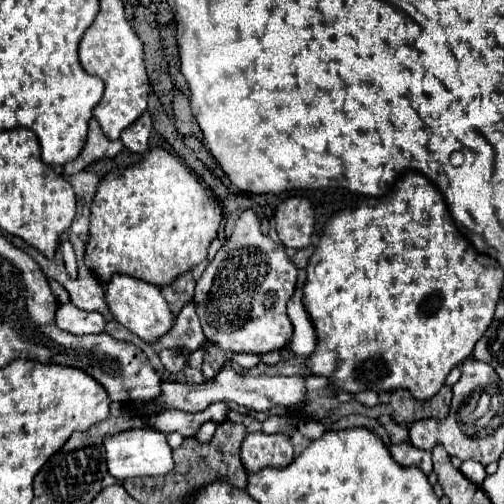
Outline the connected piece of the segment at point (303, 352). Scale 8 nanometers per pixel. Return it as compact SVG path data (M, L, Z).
M296 289L292 299L288 301L288 317L294 327L294 335L286 345L288 351L300 357L308 357L316 349L316 331L314 325L302 305L302 289Z

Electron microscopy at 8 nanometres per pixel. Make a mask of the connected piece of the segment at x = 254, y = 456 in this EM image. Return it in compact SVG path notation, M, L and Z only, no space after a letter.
M262 431L250 433L242 443L240 459L248 473L258 473L264 467L288 467L294 459L292 441L288 435L266 435Z

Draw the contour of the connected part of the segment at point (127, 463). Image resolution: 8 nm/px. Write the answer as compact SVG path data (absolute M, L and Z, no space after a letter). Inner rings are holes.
M130 429L130 431L116 433L116 435L104 439L104 449L106 449L108 471L118 481L126 481L130 477L166 475L174 469L172 447L168 443L166 433L162 433L158 429Z

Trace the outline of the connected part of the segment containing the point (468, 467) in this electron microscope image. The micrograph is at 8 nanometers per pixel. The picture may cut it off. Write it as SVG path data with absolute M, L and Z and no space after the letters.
M464 461L462 467L460 467L460 471L462 471L472 483L476 483L476 485L480 485L480 483L484 481L484 477L486 477L484 465L478 463L478 461Z

